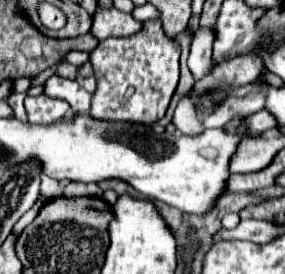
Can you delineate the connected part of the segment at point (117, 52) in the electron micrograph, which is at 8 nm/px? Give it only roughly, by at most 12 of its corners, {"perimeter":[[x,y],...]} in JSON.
{"perimeter":[[160,20],[106,38],[90,116],[152,124],[178,84]]}

